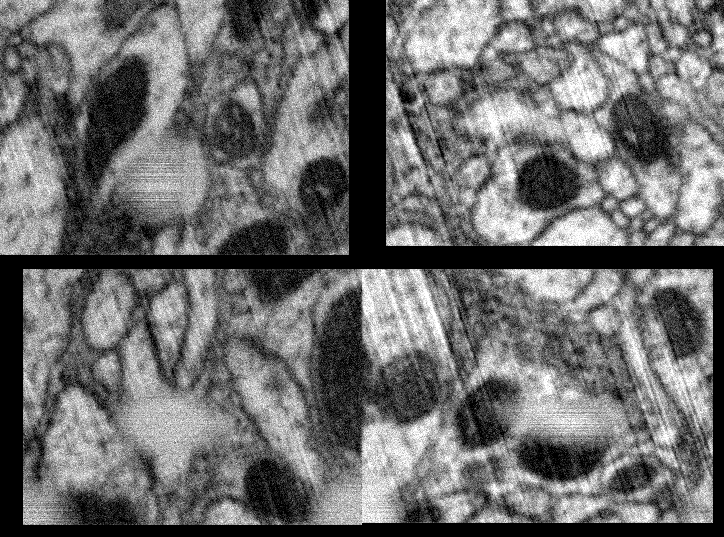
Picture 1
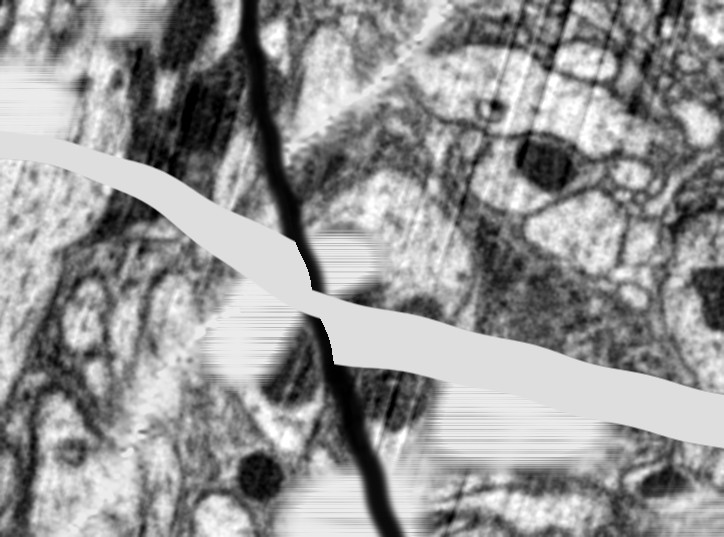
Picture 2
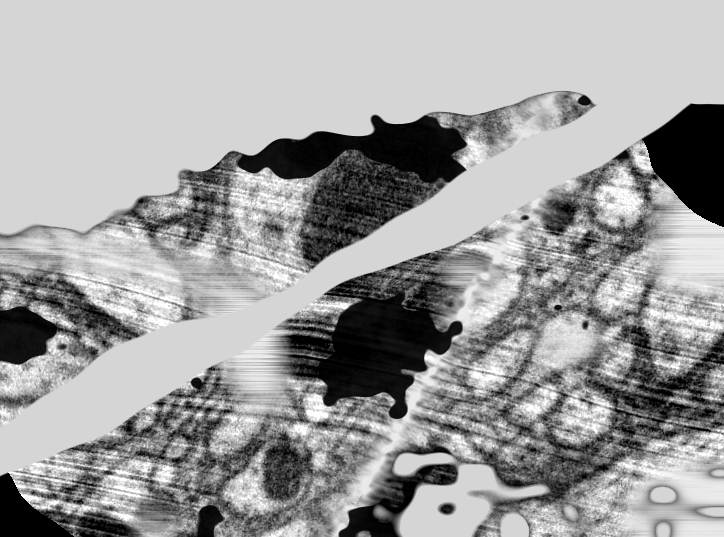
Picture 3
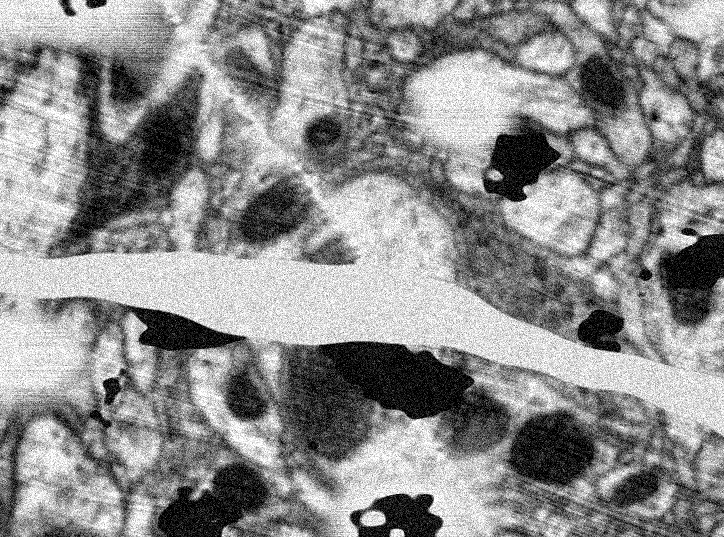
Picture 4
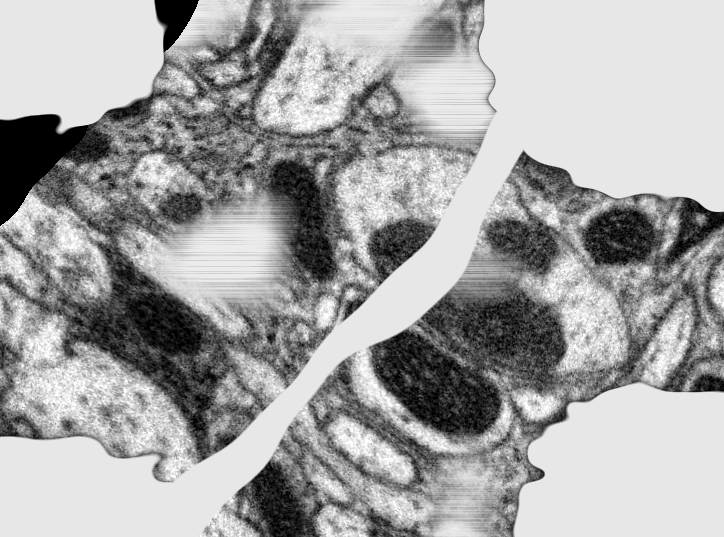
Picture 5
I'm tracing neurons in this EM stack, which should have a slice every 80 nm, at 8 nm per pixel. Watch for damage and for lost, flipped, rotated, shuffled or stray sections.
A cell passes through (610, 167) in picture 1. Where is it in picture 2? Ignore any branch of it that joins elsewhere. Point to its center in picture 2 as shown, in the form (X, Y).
(627, 172)

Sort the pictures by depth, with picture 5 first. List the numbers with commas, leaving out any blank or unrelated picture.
5, 3, 2, 4, 1

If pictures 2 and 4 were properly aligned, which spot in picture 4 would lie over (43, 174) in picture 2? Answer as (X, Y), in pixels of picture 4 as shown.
(21, 164)

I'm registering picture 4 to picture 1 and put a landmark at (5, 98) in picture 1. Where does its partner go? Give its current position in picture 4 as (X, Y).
(23, 47)

